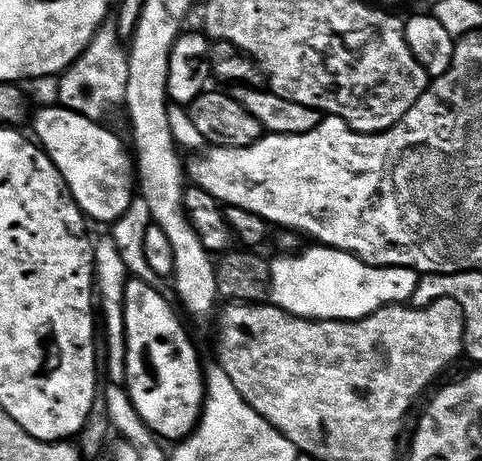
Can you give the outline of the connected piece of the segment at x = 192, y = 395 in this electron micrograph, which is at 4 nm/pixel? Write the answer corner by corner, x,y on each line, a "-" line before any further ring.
130,278
124,294
124,326
126,327
126,379
124,387
130,393
132,406
140,414
150,431
163,441
181,442
193,435
202,418
202,405
206,403
204,363
198,357
184,325
174,313
175,305
165,300
156,289
142,280

